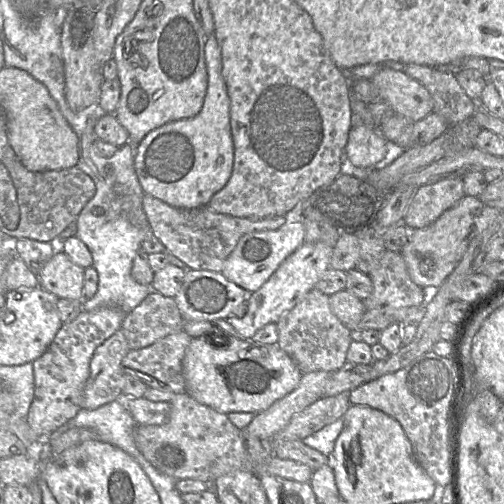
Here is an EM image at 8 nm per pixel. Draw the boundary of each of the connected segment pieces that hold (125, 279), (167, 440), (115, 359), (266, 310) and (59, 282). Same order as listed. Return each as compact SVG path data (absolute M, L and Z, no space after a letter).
M126 143L118 147L110 158L100 156L92 145L90 150L81 148L77 167L93 180L96 192L82 208L76 219L76 234L92 255L92 267L98 274L96 294L82 302L82 311L101 307L118 307L126 314L138 306L154 291L152 284L143 285L131 276L133 260L141 244L154 234L143 209L144 191L139 183L135 165L135 145Z
M175 394L171 400L168 419L161 425L140 425L134 430L134 441L144 458L158 471L176 480L196 479L212 484L225 474L234 471L254 473L252 459L245 446L245 434L228 418L227 414L218 412L195 401L188 394Z
M121 329L99 345L90 361L90 375L84 387L82 409L94 410L123 394L122 359L129 351Z
M323 241L305 242L281 263L259 290L252 293L245 315L242 318L229 317L226 319L227 323L244 339L251 339L260 328L267 324L276 324L285 312L291 310L315 288L322 275L330 269L332 252L333 247Z
M56 251L42 268L38 284L59 299L81 300L84 268L75 264L65 253Z

